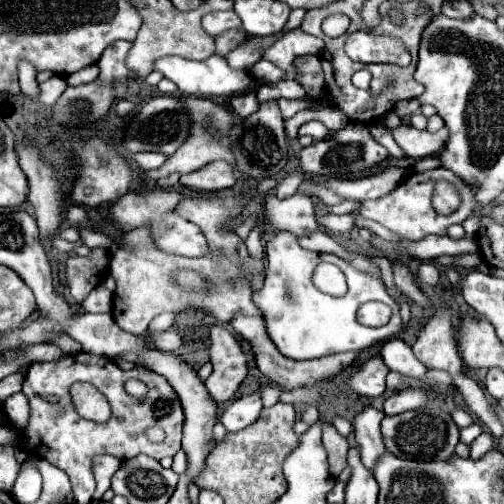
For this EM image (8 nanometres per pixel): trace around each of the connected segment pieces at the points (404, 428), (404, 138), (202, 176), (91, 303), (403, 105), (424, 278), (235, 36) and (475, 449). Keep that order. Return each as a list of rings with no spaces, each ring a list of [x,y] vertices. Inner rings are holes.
[[[419,407],[393,417],[385,417],[381,423],[381,433],[389,453],[413,461],[445,461],[453,457],[459,443],[457,425],[453,423],[451,415],[439,407]]]
[[[403,123],[395,129],[391,129],[391,135],[397,141],[397,145],[405,151],[405,155],[413,157],[413,159],[437,155],[441,151],[441,147],[445,147],[445,143],[449,141],[447,127],[431,133],[431,131],[419,131],[413,125]]]
[[[215,161],[195,173],[183,175],[179,179],[179,183],[181,183],[181,187],[187,187],[195,193],[209,195],[209,193],[217,193],[217,191],[233,187],[237,183],[237,179],[233,177],[233,169],[229,163]]]
[[[99,285],[89,293],[89,297],[83,303],[71,305],[71,311],[73,311],[73,315],[111,313],[111,301],[113,301],[113,293],[109,289],[105,289],[103,285]]]
[[[411,99],[411,101],[397,101],[393,105],[393,113],[397,113],[401,119],[407,119],[413,111],[417,111],[421,107],[421,103],[417,99]]]
[[[425,261],[425,263],[421,263],[419,269],[417,269],[417,279],[419,279],[419,283],[435,285],[437,279],[439,279],[439,271],[437,271],[437,267],[435,267],[433,263]]]
[[[230,30],[221,35],[215,35],[215,55],[221,55],[221,57],[227,57],[229,51],[233,51],[235,47],[241,45],[246,34],[239,30]]]
[[[481,433],[470,445],[470,457],[471,459],[481,459],[481,455],[485,455],[487,451],[491,451],[491,435]]]

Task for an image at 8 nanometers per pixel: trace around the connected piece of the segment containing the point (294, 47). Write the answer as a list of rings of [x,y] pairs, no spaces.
[[[293,29],[289,33],[285,33],[279,41],[275,41],[275,45],[271,45],[263,53],[263,59],[275,63],[277,67],[281,67],[287,73],[287,77],[295,79],[293,59],[301,53],[321,53],[323,47],[325,47],[323,39],[307,35],[301,29]]]

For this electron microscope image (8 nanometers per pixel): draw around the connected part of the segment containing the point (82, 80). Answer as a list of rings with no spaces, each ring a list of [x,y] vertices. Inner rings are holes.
[[[97,65],[85,67],[85,69],[77,71],[77,73],[71,73],[71,75],[67,77],[67,83],[69,83],[69,85],[85,85],[85,83],[93,83],[93,81],[97,79],[97,75],[99,75],[99,67],[97,67]]]

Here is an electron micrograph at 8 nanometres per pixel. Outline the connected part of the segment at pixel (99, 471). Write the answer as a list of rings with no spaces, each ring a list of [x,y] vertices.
[[[100,455],[93,459],[93,474],[96,480],[94,501],[100,501],[103,493],[109,489],[109,481],[113,477],[113,471],[117,471],[119,465],[121,465],[121,461],[111,455]]]

